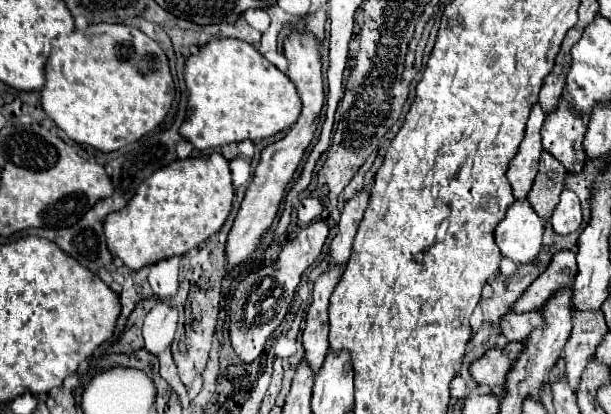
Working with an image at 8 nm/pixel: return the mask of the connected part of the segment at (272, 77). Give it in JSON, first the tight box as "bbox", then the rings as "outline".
{"bbox":[180,39,302,149],"outline":[[[216,39],[206,43],[198,55],[186,59],[184,81],[192,111],[180,127],[180,135],[196,149],[272,137],[290,129],[302,111],[294,83],[254,45],[240,39]]]}

